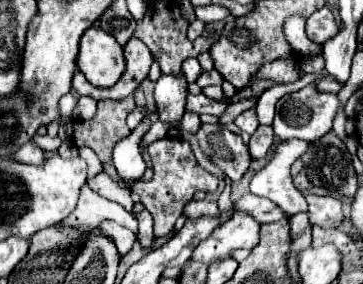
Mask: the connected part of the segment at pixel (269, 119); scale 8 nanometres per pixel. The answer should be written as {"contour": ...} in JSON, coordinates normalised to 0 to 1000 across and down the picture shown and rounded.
{"contour":[[[890,243],[871,261],[840,261],[837,275],[832,275],[832,282],[821,282],[821,289],[799,296],[760,296],[749,303],[744,317],[733,317],[733,324],[716,338],[716,352],[705,359],[705,373],[700,373],[705,408],[711,408],[711,430],[716,430],[716,437],[727,437],[727,444],[744,444],[752,430],[760,398],[760,363],[771,338],[821,320],[826,310],[848,299],[848,289],[862,289],[873,275],[893,275],[901,264],[904,254],[898,254],[898,243]]]}

